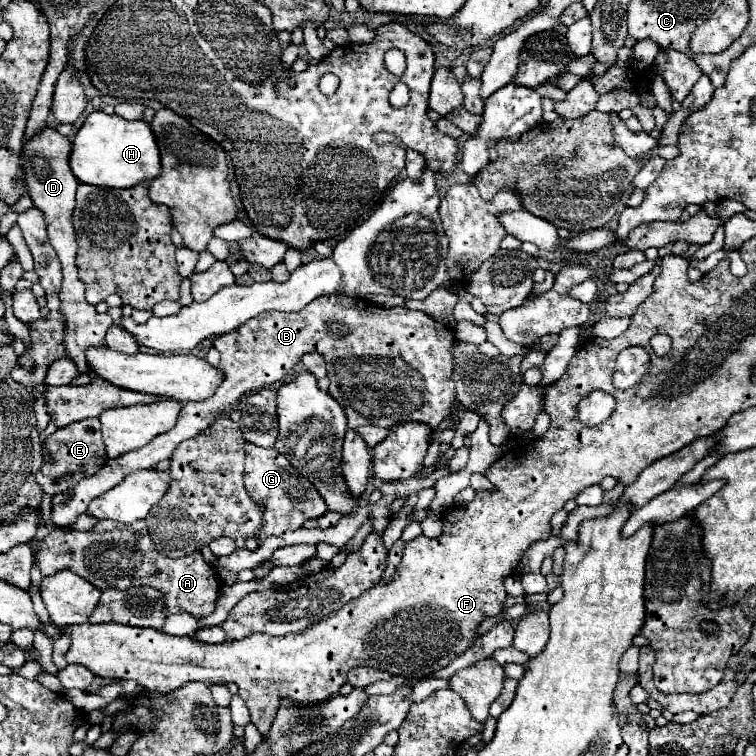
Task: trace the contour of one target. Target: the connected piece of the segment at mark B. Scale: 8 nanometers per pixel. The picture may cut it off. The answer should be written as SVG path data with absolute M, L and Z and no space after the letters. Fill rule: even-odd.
M334 293L330 297L316 297L302 311L282 313L266 311L250 319L238 331L220 335L214 339L214 347L220 351L220 371L224 375L218 391L198 403L184 403L178 423L152 439L138 451L110 459L96 475L82 479L72 489L54 495L52 521L54 525L68 525L82 515L88 503L118 485L126 473L150 469L158 461L168 459L172 451L186 439L202 433L214 419L220 417L234 401L248 391L258 391L266 385L280 383L288 371L298 363L304 353L318 351L324 355L330 377L330 395L344 407L348 427L358 429L362 425L376 425L390 429L404 421L422 421L436 427L450 415L456 403L454 391L454 361L452 361L454 333L444 325L438 325L422 311L410 311L406 307L384 309L372 305L366 299L342 297ZM334 317L348 327L348 337L334 337L326 331L326 321Z

